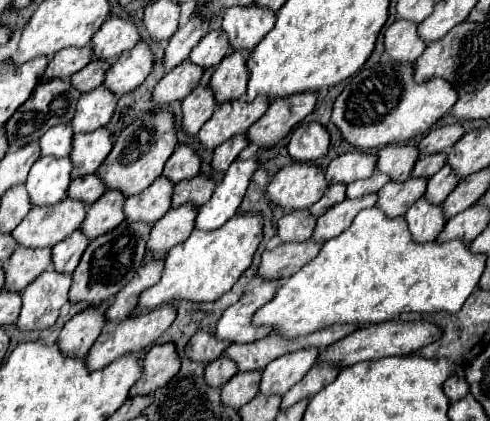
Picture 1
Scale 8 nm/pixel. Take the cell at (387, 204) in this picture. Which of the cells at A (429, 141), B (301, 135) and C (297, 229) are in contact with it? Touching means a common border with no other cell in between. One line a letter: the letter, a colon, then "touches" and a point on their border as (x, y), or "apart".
A: apart
B: apart
C: apart

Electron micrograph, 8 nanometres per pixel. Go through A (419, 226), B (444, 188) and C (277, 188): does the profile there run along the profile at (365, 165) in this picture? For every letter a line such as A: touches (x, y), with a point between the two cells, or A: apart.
A: apart
B: apart
C: touches (325, 179)

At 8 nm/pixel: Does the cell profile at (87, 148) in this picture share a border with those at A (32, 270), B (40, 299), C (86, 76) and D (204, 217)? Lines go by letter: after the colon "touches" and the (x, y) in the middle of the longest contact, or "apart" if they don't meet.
A: apart
B: apart
C: apart
D: apart

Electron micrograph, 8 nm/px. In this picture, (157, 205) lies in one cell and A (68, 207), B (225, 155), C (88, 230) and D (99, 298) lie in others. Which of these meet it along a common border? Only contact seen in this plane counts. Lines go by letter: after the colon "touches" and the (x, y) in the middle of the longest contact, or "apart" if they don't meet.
A: apart
B: apart
C: touches (123, 210)
D: touches (137, 221)

